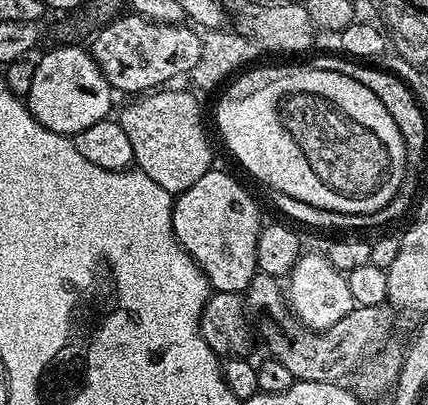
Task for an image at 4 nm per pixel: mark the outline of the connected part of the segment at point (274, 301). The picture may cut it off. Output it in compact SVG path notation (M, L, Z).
M256 273L245 292L245 302L250 322L256 336L263 338L266 354L281 361L297 381L321 381L339 383L346 375L351 376L363 366L367 355L387 335L391 327L390 306L354 307L337 325L324 331L311 331L295 318L280 280L272 275Z

